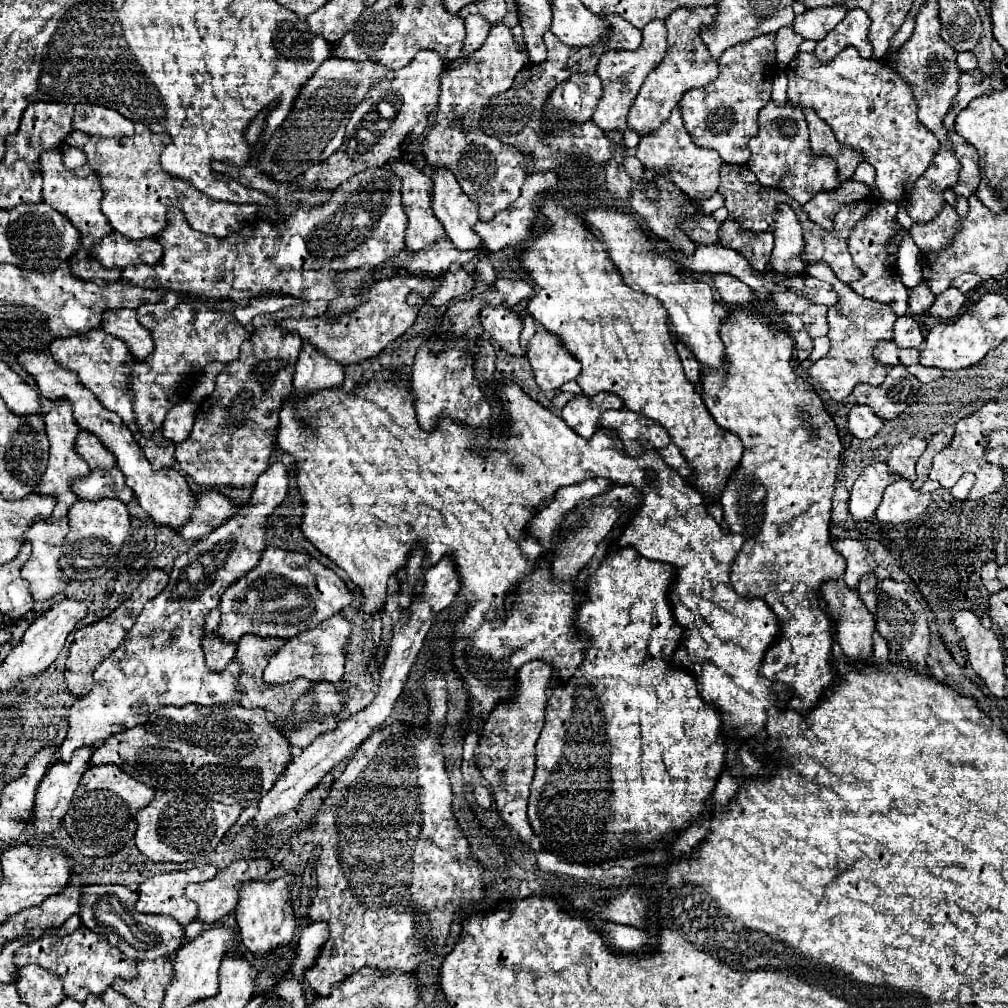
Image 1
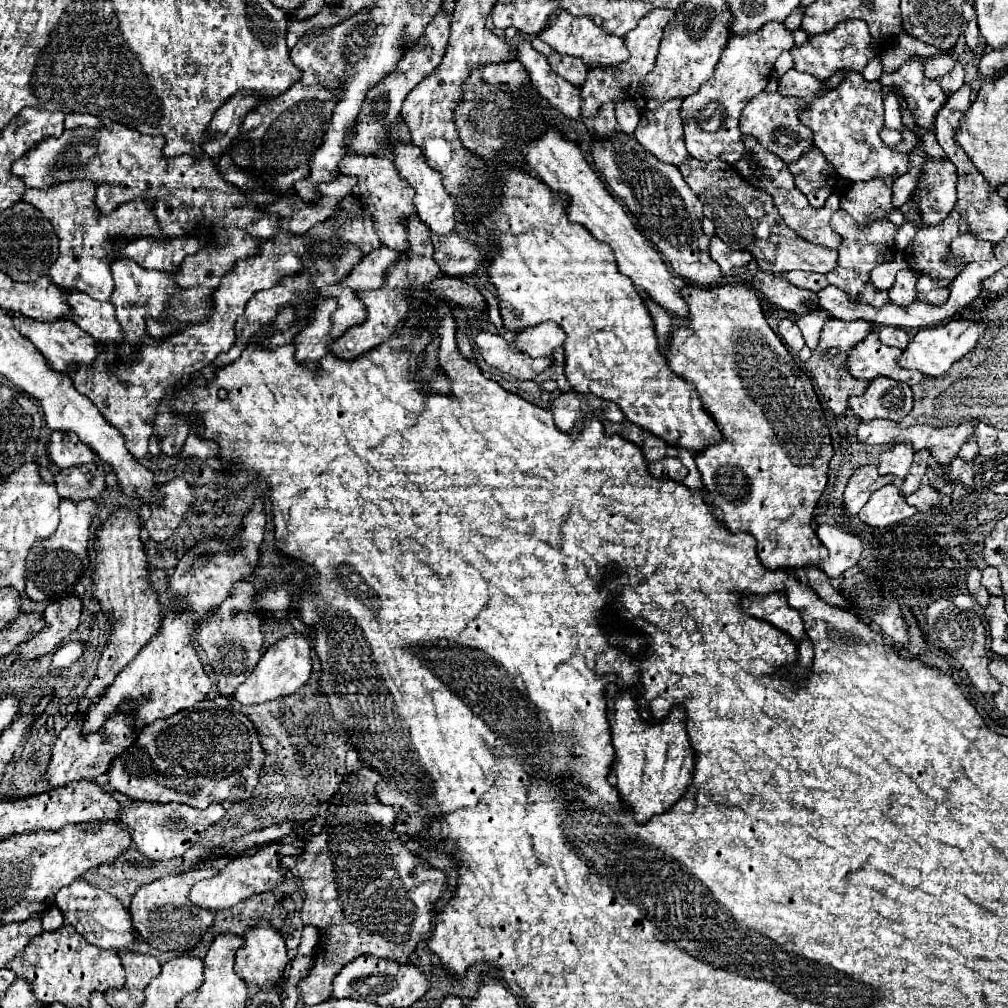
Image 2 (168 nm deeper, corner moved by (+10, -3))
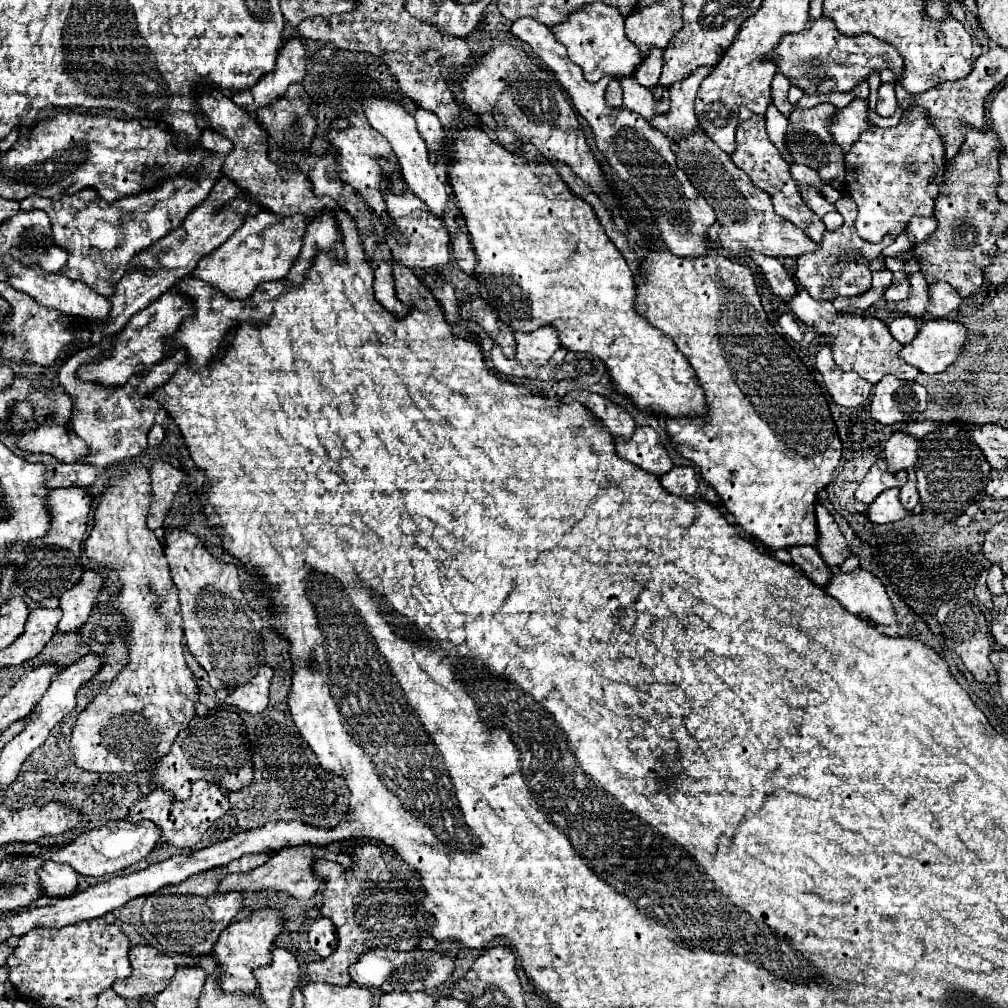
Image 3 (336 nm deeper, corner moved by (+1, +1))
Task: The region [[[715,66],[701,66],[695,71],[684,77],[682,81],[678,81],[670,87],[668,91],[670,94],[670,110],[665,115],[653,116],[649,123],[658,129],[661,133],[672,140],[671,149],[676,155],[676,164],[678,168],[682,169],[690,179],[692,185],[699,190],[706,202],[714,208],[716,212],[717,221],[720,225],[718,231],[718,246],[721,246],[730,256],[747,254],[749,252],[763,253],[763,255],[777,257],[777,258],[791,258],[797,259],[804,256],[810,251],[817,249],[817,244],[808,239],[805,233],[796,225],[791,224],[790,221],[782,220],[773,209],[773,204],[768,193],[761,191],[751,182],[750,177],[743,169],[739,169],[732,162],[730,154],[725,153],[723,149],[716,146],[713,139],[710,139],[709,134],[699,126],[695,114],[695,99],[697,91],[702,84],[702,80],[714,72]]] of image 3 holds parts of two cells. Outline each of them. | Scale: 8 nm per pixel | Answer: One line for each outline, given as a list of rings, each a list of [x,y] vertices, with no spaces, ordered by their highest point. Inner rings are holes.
[[[701,66],[670,87],[670,110],[665,115],[653,116],[649,123],[669,139],[691,135],[699,126],[695,114],[695,99],[702,80],[714,72],[715,66]]]
[[[702,126],[695,127],[691,135],[678,136],[671,142],[671,149],[676,155],[678,168],[686,173],[692,185],[714,208],[720,225],[718,246],[728,255],[758,252],[771,257],[797,259],[817,249],[817,244],[800,228],[782,220],[774,212],[770,195],[756,187],[748,174],[734,165],[730,154],[717,147]]]

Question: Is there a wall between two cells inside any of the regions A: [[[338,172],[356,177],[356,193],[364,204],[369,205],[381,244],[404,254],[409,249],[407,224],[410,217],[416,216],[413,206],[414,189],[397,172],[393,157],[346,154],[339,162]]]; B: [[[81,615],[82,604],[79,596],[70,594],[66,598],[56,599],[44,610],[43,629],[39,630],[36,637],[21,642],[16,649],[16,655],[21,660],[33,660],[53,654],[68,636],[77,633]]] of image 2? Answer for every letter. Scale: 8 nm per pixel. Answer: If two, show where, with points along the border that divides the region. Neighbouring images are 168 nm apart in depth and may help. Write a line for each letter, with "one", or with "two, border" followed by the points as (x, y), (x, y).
A: one
B: one

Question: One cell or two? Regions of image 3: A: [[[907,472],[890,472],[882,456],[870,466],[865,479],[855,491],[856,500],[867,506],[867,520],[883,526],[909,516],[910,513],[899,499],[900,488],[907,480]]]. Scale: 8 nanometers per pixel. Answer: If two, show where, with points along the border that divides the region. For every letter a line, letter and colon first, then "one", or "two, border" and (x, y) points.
A: two, border (899, 488), (887, 488), (867, 506)

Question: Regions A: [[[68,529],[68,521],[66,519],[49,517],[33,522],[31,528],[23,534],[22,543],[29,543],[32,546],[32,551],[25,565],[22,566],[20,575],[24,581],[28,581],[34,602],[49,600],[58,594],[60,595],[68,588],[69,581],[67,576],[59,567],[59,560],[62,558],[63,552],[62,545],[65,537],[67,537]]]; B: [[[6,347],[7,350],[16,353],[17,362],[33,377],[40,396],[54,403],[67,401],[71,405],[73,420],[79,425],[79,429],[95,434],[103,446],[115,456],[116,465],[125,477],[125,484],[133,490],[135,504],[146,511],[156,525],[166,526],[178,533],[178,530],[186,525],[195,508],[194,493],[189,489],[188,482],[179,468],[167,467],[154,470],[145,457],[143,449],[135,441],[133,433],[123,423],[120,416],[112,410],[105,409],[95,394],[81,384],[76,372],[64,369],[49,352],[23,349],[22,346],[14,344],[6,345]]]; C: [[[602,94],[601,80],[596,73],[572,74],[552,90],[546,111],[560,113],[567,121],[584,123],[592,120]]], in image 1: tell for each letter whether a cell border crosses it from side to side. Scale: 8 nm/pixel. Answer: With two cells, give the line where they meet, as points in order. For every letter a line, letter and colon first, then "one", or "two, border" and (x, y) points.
A: one
B: one
C: one

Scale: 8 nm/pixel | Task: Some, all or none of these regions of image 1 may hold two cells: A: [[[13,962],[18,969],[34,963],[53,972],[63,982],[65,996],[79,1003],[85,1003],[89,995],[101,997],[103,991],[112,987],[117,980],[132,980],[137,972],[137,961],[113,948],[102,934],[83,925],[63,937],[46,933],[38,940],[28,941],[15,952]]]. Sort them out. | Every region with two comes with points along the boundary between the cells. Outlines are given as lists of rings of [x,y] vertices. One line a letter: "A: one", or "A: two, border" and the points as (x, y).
A: one

